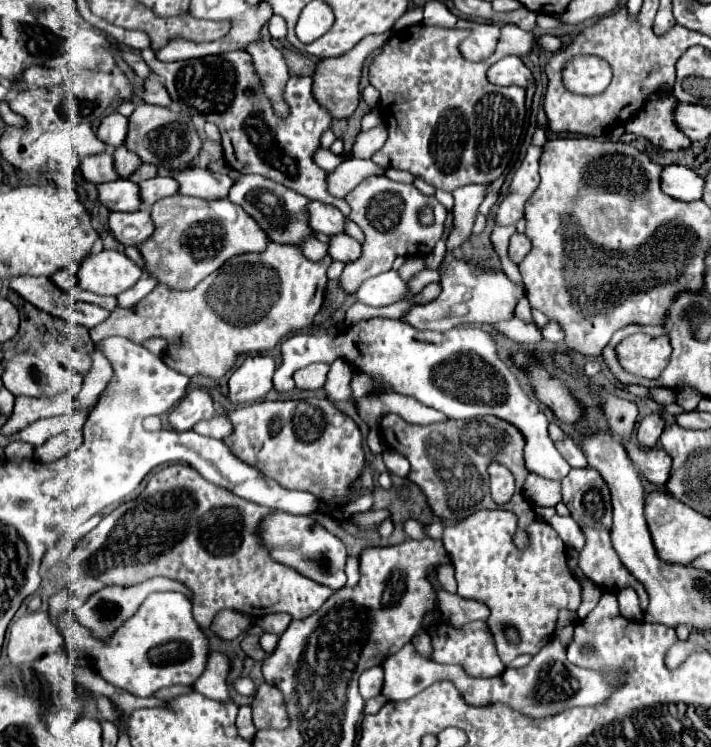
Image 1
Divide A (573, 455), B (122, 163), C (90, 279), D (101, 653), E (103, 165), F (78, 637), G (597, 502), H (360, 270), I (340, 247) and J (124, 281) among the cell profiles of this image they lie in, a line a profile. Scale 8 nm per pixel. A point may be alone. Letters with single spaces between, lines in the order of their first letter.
A
B
C J
D F
E
G
H
I

